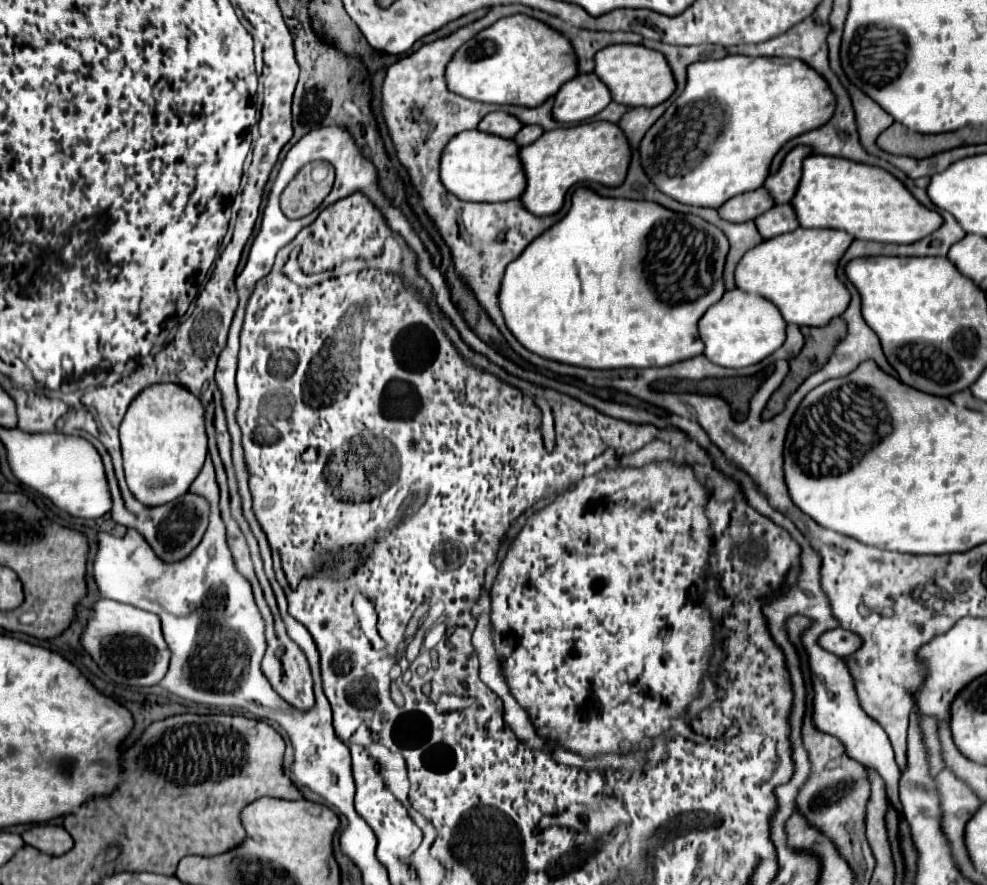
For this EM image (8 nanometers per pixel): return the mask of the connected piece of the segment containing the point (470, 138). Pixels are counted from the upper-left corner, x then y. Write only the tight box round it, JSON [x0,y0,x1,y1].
[441,131,523,203]

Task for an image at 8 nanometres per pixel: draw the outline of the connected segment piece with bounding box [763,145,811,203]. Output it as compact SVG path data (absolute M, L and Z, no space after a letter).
M797 145L795 149L791 149L785 155L781 169L765 179L763 187L769 191L769 195L773 197L775 203L789 203L791 201L791 197L795 195L797 183L801 179L801 163L809 153L811 151L807 147Z

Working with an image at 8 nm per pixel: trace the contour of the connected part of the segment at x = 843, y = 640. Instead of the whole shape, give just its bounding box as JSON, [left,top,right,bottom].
[819,627,859,657]

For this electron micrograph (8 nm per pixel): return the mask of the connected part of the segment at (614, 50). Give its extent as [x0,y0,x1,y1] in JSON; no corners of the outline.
[593,45,675,107]

